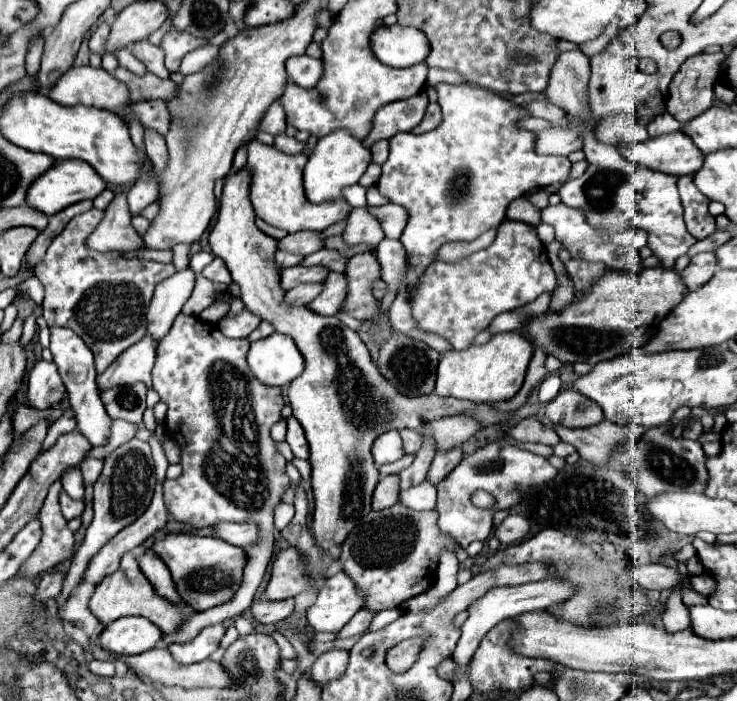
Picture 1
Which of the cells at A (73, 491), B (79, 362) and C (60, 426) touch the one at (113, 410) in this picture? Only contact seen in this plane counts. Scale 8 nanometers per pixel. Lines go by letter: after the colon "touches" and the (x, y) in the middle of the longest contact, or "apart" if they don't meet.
A: apart
B: touches (104, 407)
C: apart

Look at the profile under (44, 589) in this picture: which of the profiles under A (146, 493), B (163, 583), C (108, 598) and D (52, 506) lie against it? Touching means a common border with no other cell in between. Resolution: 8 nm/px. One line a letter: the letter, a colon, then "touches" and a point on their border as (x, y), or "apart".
A: touches (61, 588)
B: apart
C: apart
D: touches (47, 572)

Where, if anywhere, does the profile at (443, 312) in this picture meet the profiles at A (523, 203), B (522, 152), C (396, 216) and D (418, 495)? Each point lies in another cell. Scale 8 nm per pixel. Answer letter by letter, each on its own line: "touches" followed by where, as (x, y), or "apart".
A: touches (521, 220)
B: touches (417, 278)
C: apart
D: apart

